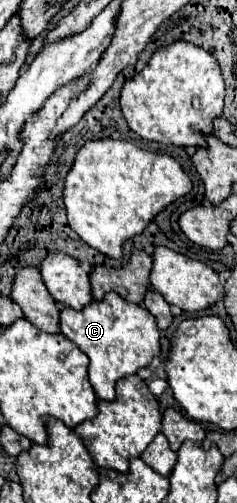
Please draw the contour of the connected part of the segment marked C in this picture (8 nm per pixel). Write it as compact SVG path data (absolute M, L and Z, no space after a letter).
M108 293L102 301L94 301L82 311L64 307L60 313L60 331L88 355L90 383L102 401L114 401L116 381L134 375L140 367L148 367L160 355L160 329L154 317L146 307L128 303L118 293Z

